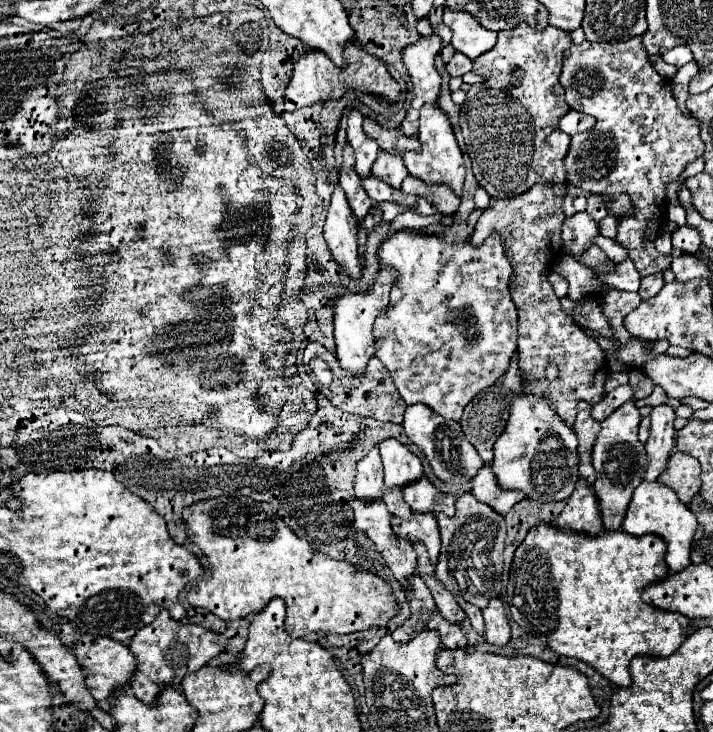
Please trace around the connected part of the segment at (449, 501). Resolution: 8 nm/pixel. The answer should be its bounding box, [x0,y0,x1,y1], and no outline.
[403,476,455,516]

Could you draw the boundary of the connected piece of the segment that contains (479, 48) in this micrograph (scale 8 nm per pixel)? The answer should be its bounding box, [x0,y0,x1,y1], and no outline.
[443,8,497,60]

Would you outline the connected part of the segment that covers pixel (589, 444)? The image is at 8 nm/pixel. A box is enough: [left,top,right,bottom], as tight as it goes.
[573,402,601,484]

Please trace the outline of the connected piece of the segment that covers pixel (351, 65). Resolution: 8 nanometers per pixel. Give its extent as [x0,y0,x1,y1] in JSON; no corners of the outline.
[285,42,399,112]

